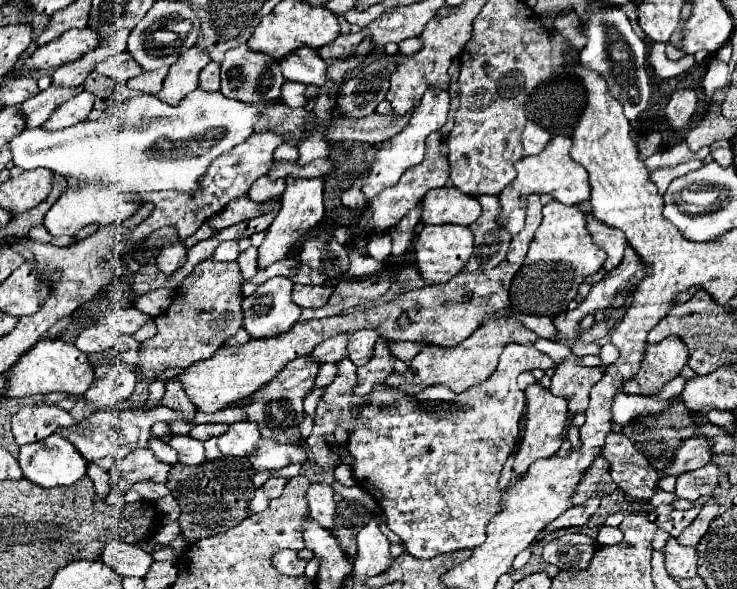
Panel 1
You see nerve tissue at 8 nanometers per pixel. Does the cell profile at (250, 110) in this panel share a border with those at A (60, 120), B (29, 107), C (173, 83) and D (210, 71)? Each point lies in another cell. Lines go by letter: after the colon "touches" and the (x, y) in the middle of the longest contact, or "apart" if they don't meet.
A: touches (64, 127)
B: touches (34, 127)
C: touches (177, 103)
D: touches (208, 90)

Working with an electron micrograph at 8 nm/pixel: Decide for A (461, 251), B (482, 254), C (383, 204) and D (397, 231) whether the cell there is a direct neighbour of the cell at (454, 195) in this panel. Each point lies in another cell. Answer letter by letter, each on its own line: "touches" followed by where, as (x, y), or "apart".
A: touches (447, 223)
B: touches (480, 212)
C: touches (430, 189)
D: touches (421, 211)

